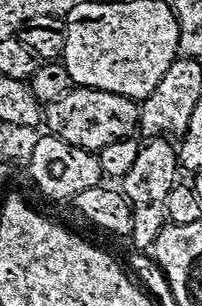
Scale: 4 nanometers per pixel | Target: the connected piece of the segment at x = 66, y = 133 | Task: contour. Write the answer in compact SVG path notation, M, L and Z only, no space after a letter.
M72 86L71 90L45 107L45 127L50 134L86 151L98 153L113 141L134 136L139 126L140 104L136 100L92 87Z

